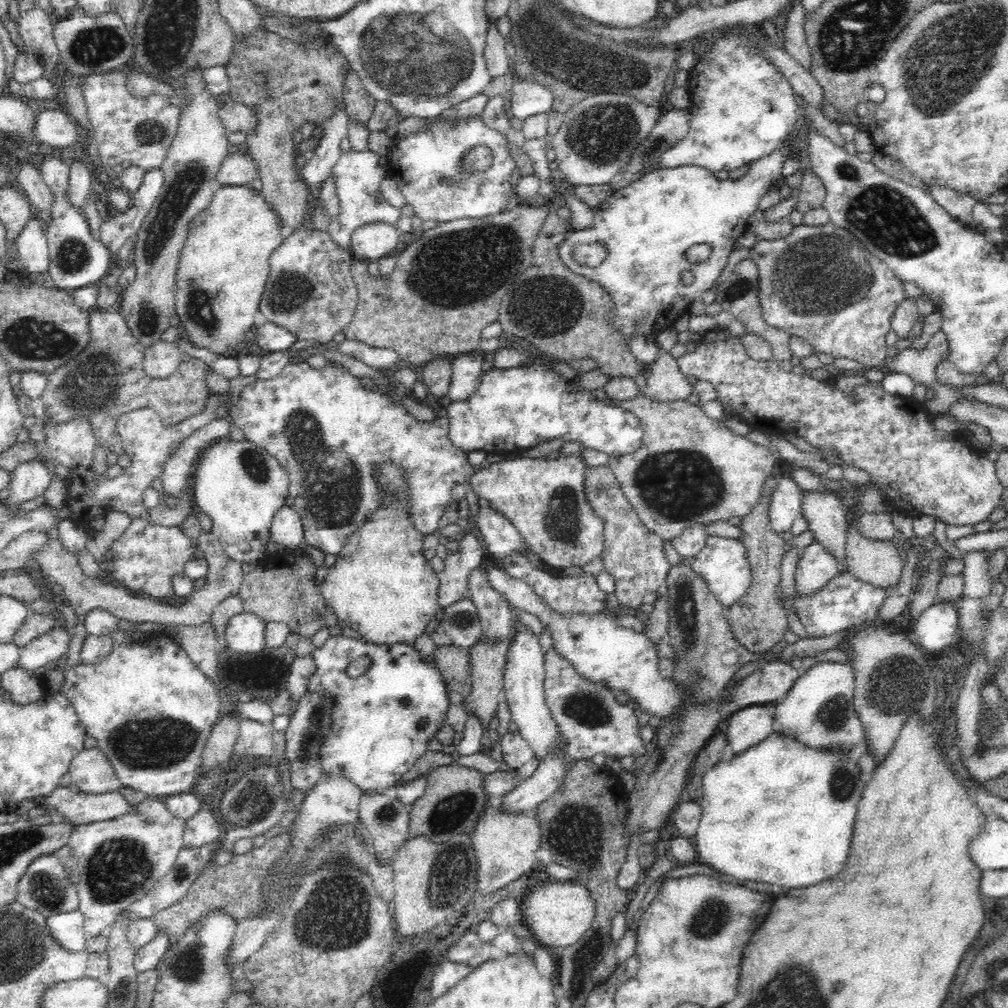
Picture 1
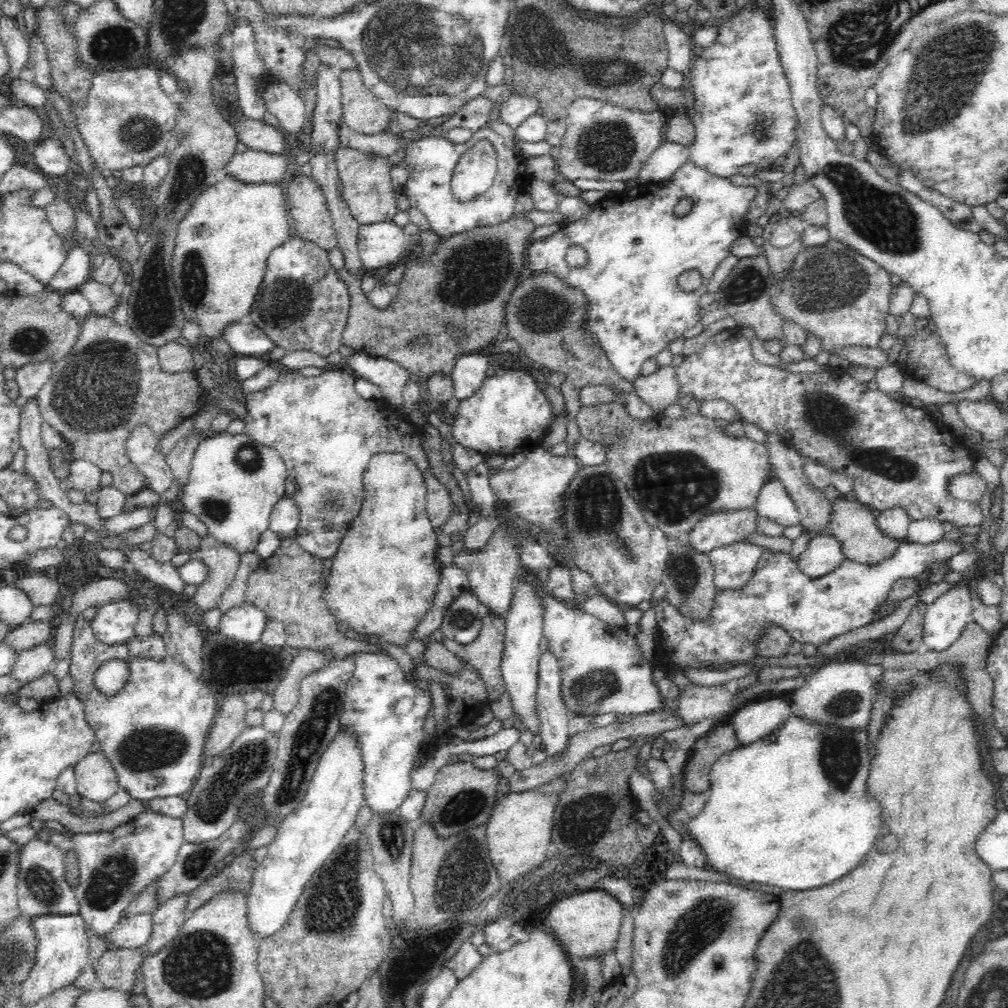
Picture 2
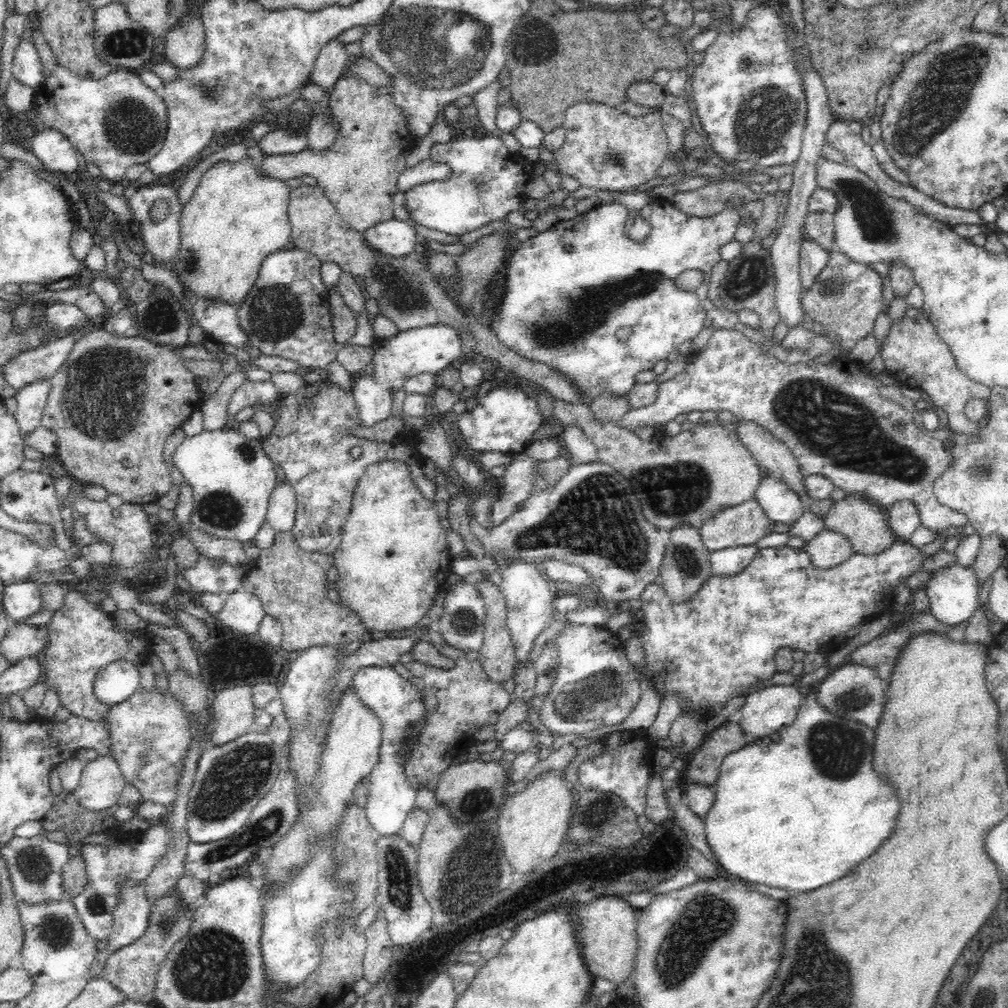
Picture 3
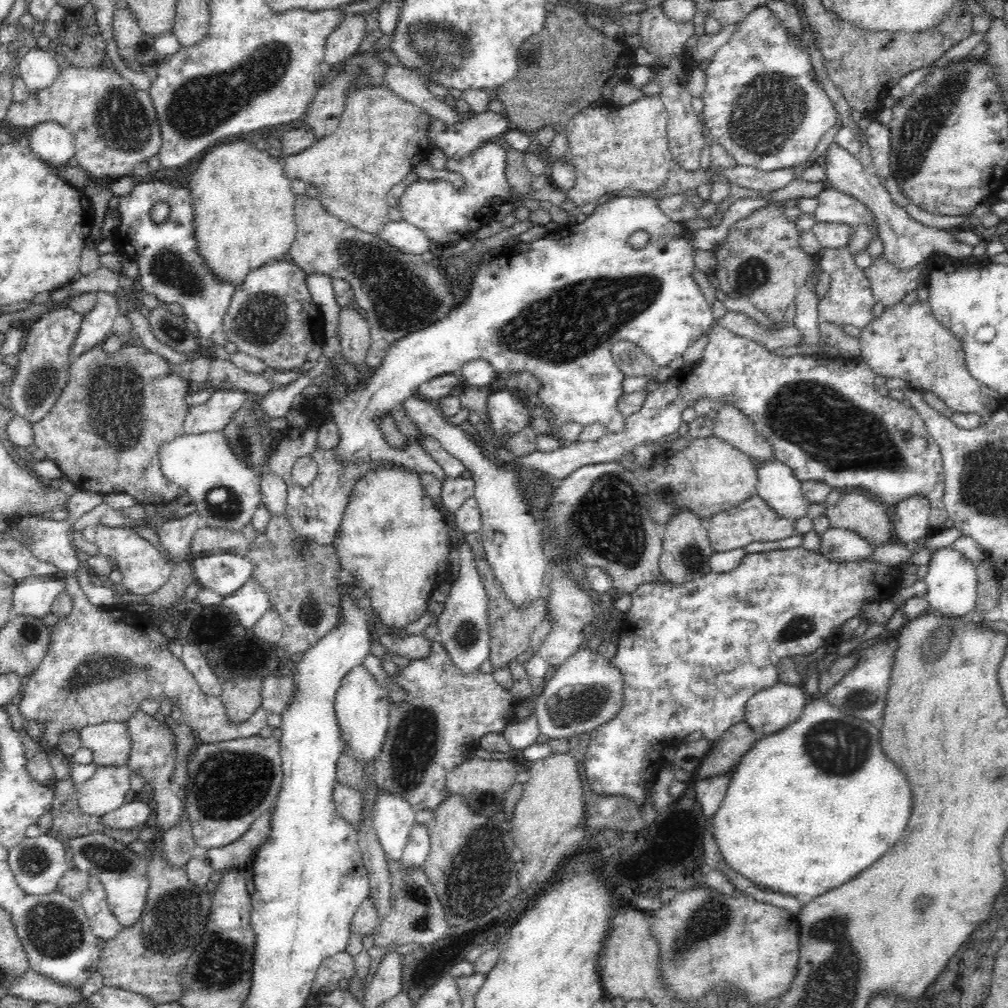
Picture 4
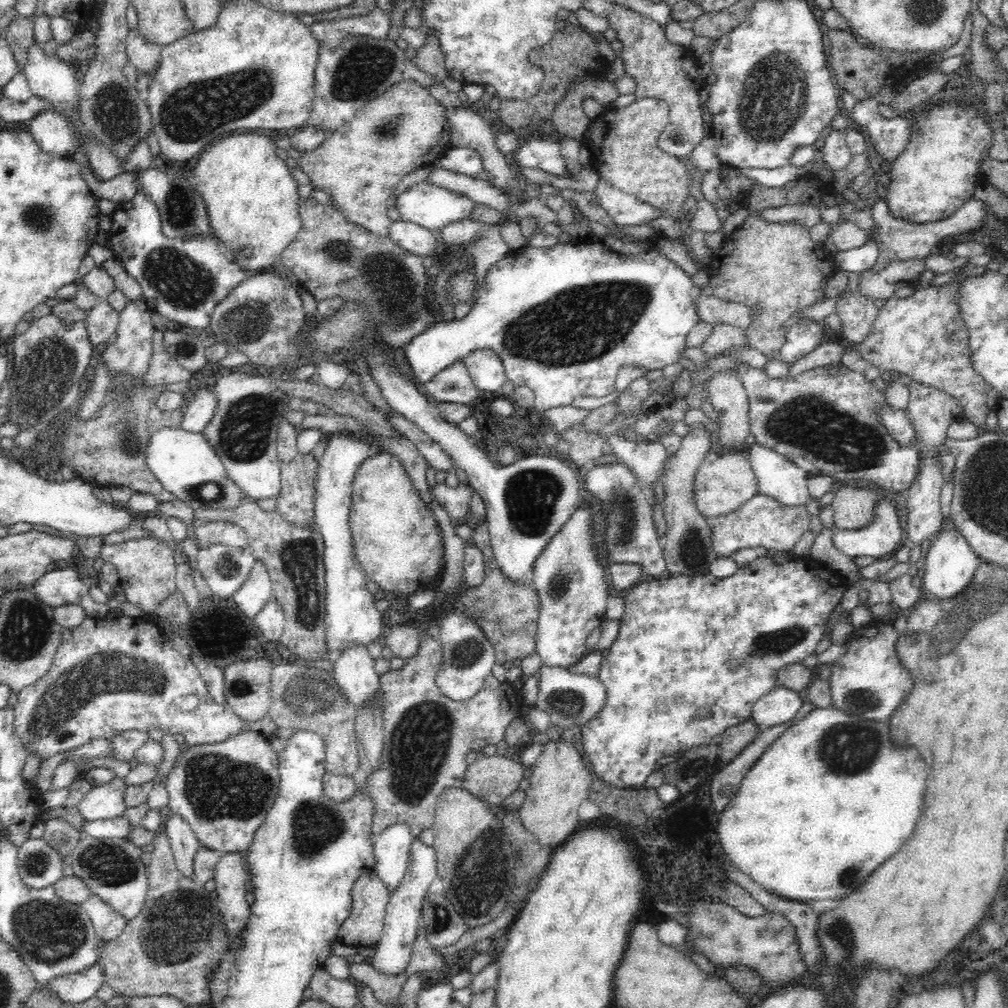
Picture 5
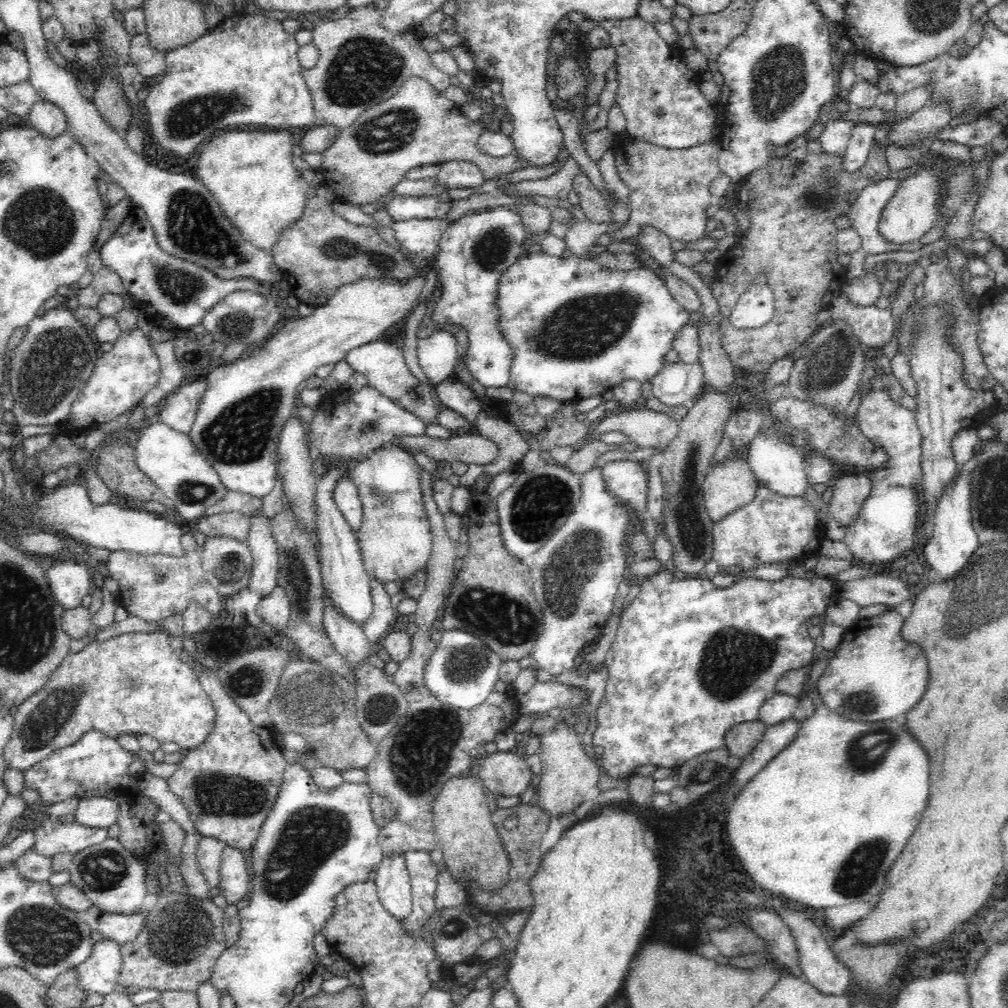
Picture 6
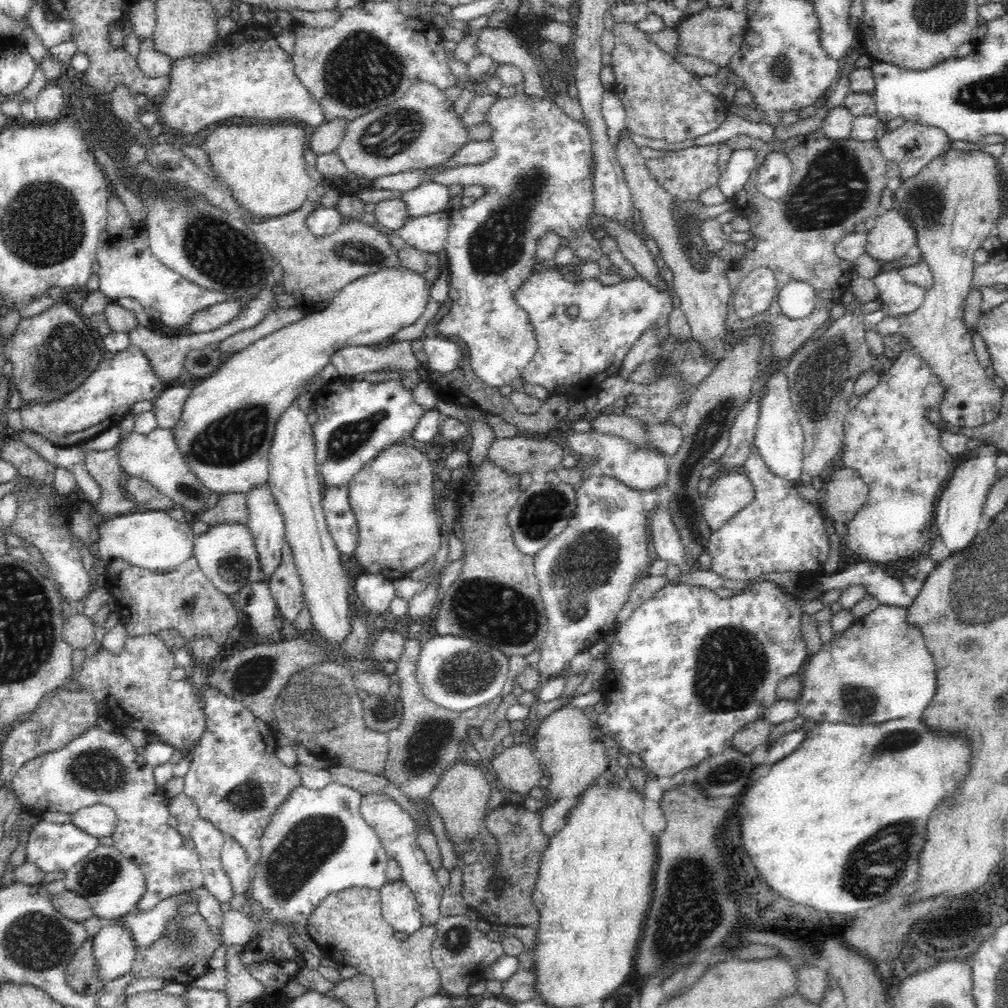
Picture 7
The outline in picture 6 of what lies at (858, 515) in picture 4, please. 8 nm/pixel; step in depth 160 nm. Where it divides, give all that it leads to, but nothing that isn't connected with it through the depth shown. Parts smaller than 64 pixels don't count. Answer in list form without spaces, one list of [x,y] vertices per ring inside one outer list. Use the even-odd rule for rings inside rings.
[[[864,472],[840,474],[835,476],[831,486],[833,494],[828,504],[829,517],[842,526],[850,526],[870,496],[871,478]]]

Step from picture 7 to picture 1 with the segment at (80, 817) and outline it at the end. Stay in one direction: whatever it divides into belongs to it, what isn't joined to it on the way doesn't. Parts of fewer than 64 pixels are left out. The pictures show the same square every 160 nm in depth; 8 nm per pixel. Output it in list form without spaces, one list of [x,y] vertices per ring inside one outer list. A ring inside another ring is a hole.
[[[84,748],[74,756],[69,773],[72,784],[84,794],[116,792],[121,787],[114,767],[100,748]]]

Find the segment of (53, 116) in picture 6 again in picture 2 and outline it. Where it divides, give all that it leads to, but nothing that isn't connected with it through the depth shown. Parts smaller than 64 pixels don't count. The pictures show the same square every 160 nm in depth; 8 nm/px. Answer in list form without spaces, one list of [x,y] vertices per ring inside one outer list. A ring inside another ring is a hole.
[[[57,138],[39,141],[34,150],[34,166],[49,178],[65,178],[70,158]]]

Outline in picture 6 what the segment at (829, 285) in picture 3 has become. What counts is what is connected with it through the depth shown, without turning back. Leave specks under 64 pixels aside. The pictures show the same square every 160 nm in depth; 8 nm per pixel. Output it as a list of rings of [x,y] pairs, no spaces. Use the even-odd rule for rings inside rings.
[[[840,292],[832,299],[828,310],[830,321],[842,321],[842,324],[850,325],[856,339],[873,349],[883,347],[894,334],[894,318],[890,308],[851,304],[846,295]]]

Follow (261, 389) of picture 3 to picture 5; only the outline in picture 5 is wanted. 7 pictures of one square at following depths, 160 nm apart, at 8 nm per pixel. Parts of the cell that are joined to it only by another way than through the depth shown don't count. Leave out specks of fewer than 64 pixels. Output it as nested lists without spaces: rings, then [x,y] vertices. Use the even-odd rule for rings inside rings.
[[[208,389],[196,390],[188,395],[187,406],[182,408],[183,419],[179,427],[188,432],[200,433],[216,412],[218,397]]]

